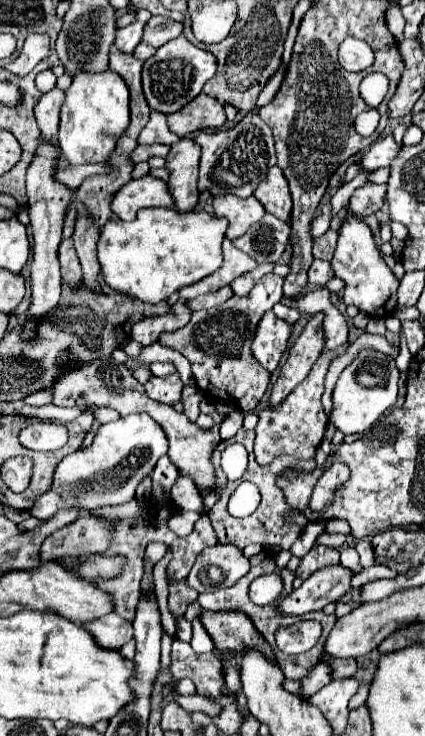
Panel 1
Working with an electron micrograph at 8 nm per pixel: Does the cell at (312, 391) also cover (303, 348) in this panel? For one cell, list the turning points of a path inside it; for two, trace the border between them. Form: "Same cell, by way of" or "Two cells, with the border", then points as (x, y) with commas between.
Two cells, with the border (286, 399), (300, 383), (304, 382), (308, 373), (312, 370), (312, 365), (320, 358), (324, 349)

